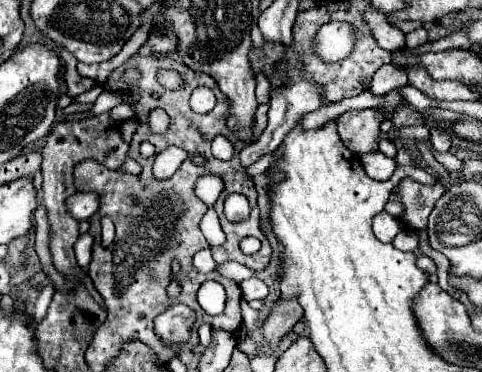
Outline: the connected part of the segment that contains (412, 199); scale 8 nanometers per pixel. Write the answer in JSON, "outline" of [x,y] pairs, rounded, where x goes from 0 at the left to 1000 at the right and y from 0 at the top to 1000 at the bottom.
{"outline":[[[836,478],[815,511],[811,532],[828,532],[836,548],[832,597],[844,618],[882,618],[886,586],[902,554],[902,543],[919,527],[923,505],[894,505],[861,489],[857,478]]]}

